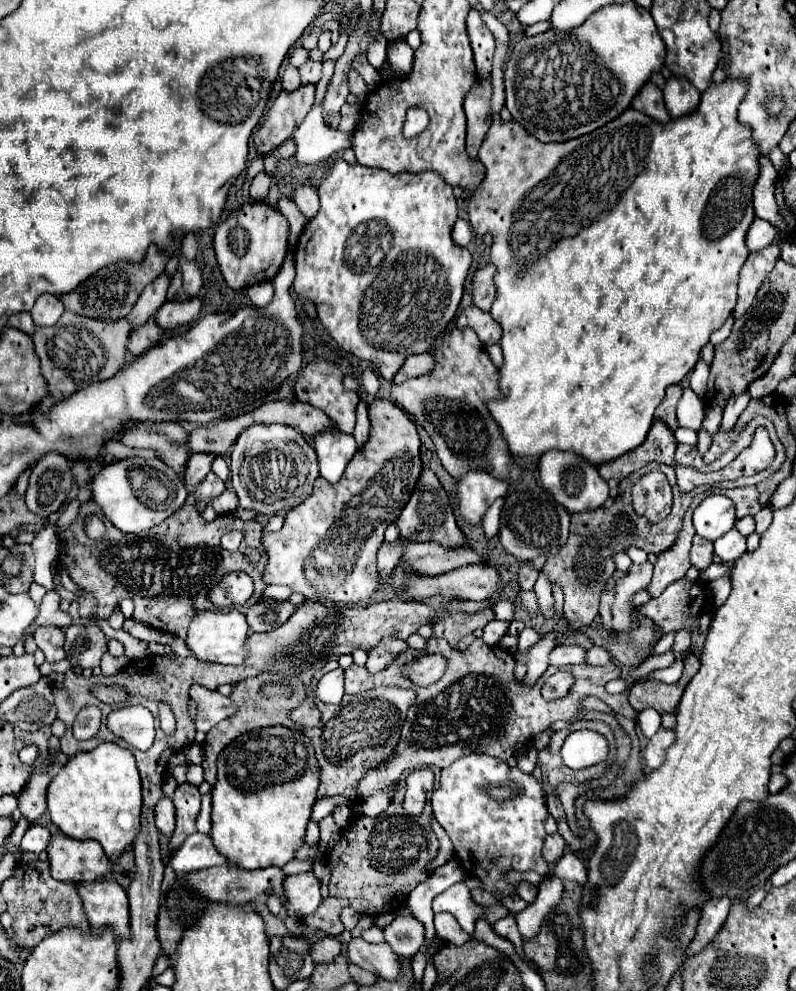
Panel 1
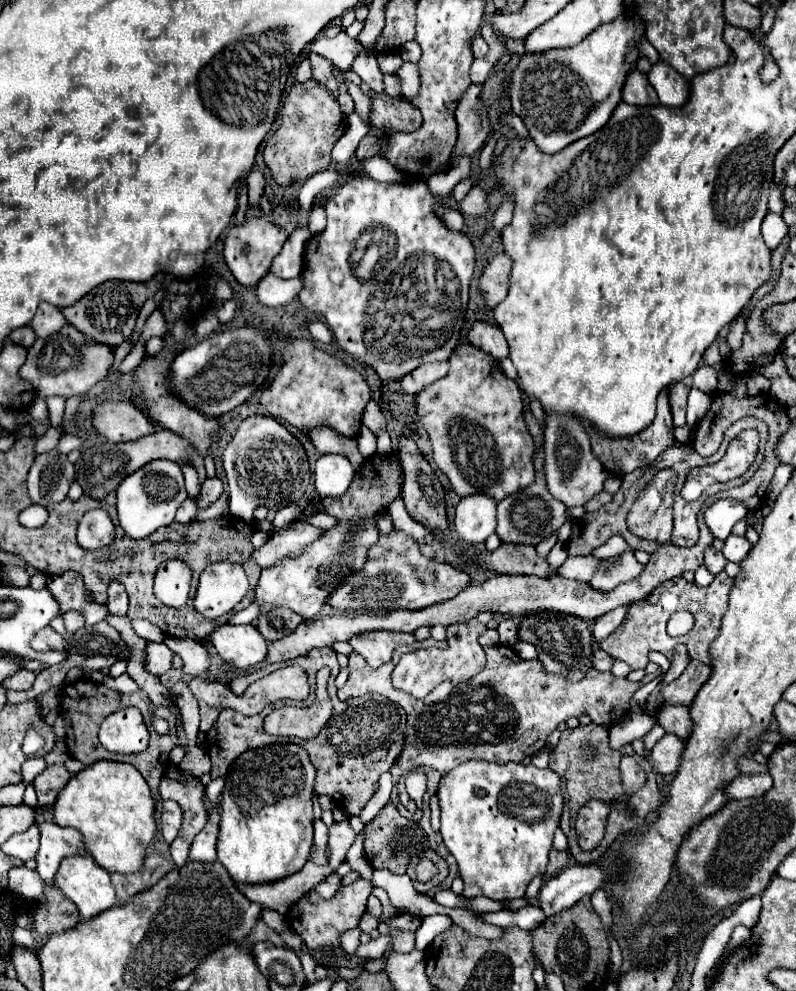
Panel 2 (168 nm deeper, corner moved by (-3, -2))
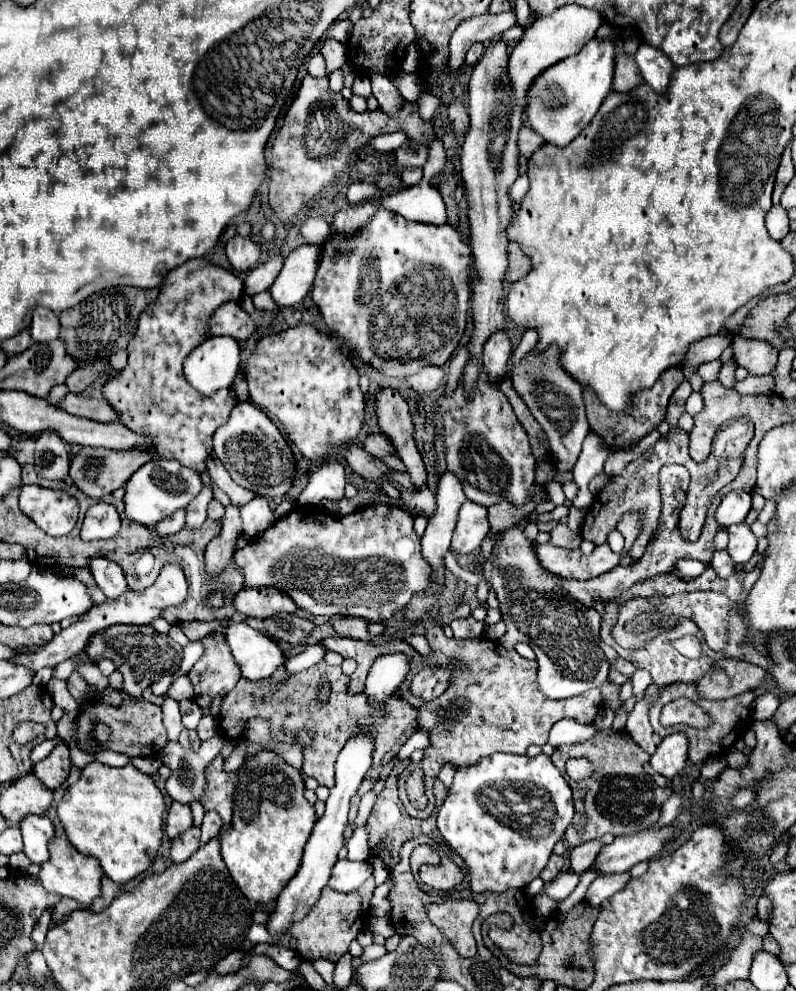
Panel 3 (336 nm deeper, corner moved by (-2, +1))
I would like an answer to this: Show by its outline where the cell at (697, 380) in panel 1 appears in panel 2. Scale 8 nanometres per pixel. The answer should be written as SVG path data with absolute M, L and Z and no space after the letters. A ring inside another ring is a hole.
M692 388L688 396L688 426L694 426L700 420L700 416L704 416L708 406L710 406L710 394Z

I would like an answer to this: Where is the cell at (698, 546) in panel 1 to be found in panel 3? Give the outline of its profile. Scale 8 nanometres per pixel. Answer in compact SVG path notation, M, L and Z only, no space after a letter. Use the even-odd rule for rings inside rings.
M715 551L709 565L715 569L715 573L719 577L729 577L735 571L735 563L731 561L731 557L729 557L727 551Z

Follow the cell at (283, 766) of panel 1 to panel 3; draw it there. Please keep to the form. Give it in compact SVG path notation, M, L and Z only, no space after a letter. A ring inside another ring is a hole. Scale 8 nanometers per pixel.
M259 751L237 771L233 821L219 837L223 861L243 895L255 903L271 903L295 877L305 843L315 825L315 809L305 799L303 773L275 751Z

